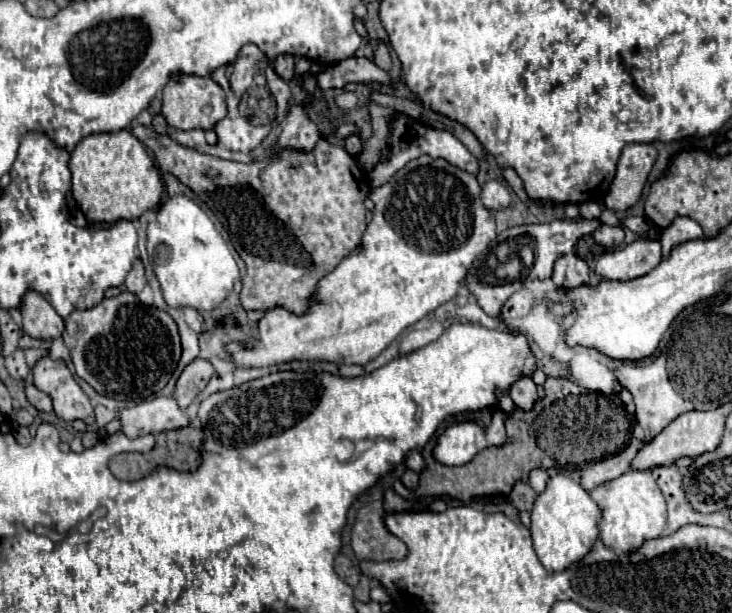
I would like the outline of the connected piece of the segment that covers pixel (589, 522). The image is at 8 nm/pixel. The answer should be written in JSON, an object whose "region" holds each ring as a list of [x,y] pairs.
{"region":[[[553,474],[547,488],[537,494],[531,510],[531,538],[537,558],[547,570],[565,570],[569,564],[581,560],[599,536],[597,530],[599,506],[589,498],[587,490],[567,474]]]}

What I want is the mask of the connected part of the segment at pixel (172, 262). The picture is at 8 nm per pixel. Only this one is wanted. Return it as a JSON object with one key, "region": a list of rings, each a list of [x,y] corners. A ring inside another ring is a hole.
{"region":[[[185,194],[167,198],[157,210],[155,220],[149,222],[147,252],[169,306],[211,310],[225,300],[227,292],[233,290],[235,278],[239,278],[239,268],[227,242],[211,218]]]}

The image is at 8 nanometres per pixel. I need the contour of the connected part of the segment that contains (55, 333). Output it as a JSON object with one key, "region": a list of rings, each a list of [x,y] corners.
{"region":[[[29,290],[19,306],[23,318],[23,332],[39,338],[39,340],[53,340],[59,338],[65,330],[63,318],[55,312],[55,308],[35,290]]]}

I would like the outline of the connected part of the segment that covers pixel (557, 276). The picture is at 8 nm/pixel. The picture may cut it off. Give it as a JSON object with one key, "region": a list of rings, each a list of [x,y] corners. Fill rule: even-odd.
{"region":[[[565,254],[555,262],[551,280],[563,290],[585,286],[589,282],[589,266],[579,256]]]}

